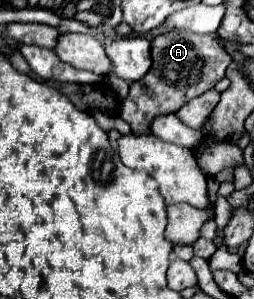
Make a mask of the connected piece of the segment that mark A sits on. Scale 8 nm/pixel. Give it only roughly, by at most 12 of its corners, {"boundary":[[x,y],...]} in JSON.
{"boundary":[[167,31],[131,83],[135,135],[213,89],[231,63],[217,33]]}

